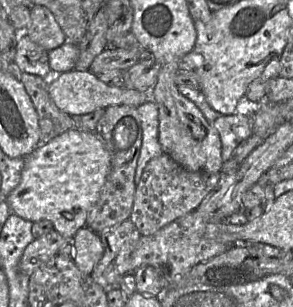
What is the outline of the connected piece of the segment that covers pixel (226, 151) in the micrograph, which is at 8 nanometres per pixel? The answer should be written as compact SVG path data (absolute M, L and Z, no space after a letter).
M234 113L221 115L212 126L218 132L221 140L221 158L227 162L235 148L252 135L252 120L247 115Z

